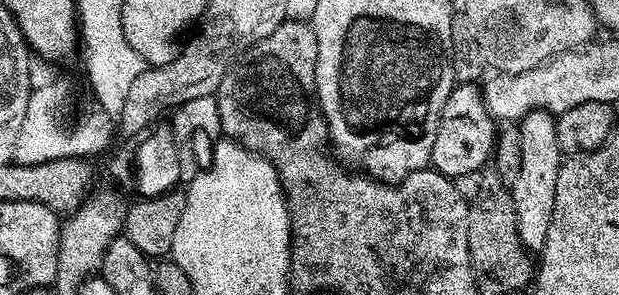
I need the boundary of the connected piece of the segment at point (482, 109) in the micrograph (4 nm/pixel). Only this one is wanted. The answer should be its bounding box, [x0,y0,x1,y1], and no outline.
[430,83,496,178]

